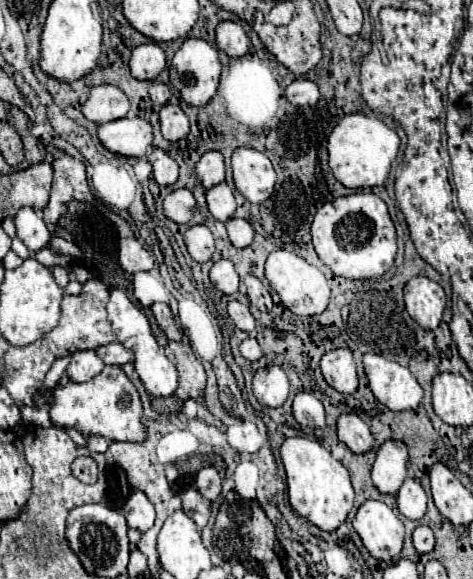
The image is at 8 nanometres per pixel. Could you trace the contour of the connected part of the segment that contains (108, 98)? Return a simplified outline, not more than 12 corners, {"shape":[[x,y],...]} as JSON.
{"shape":[[117,86],[91,88],[83,116],[95,124],[125,118],[129,100]]}

